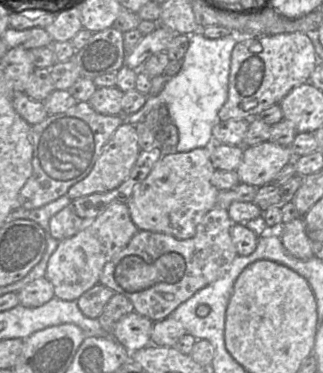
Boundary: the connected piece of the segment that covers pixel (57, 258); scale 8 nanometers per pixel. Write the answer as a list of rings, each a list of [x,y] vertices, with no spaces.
[[[112,203],[78,233],[60,240],[49,258],[45,274],[54,287],[54,295],[62,300],[76,301],[97,285],[105,264],[129,243],[137,231],[127,203]]]

